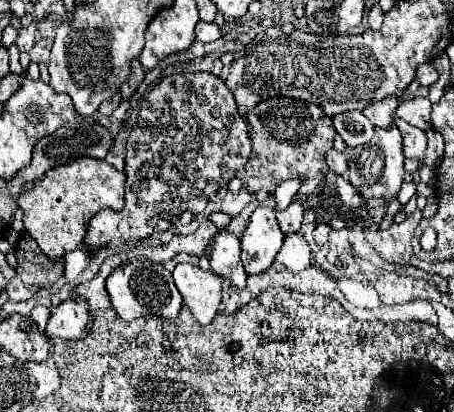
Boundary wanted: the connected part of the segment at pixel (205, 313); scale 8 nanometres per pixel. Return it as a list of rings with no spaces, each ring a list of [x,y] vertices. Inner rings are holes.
[[[177,264],[173,270],[173,278],[185,304],[199,320],[199,324],[211,324],[221,306],[223,278],[211,270],[201,270],[193,264]]]

